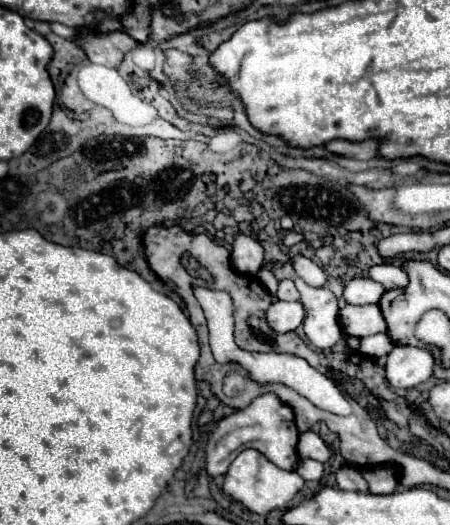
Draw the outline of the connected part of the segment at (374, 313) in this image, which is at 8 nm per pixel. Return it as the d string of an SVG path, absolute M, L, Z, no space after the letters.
M345 306L341 310L341 326L347 336L371 336L377 332L387 332L385 318L379 306Z

